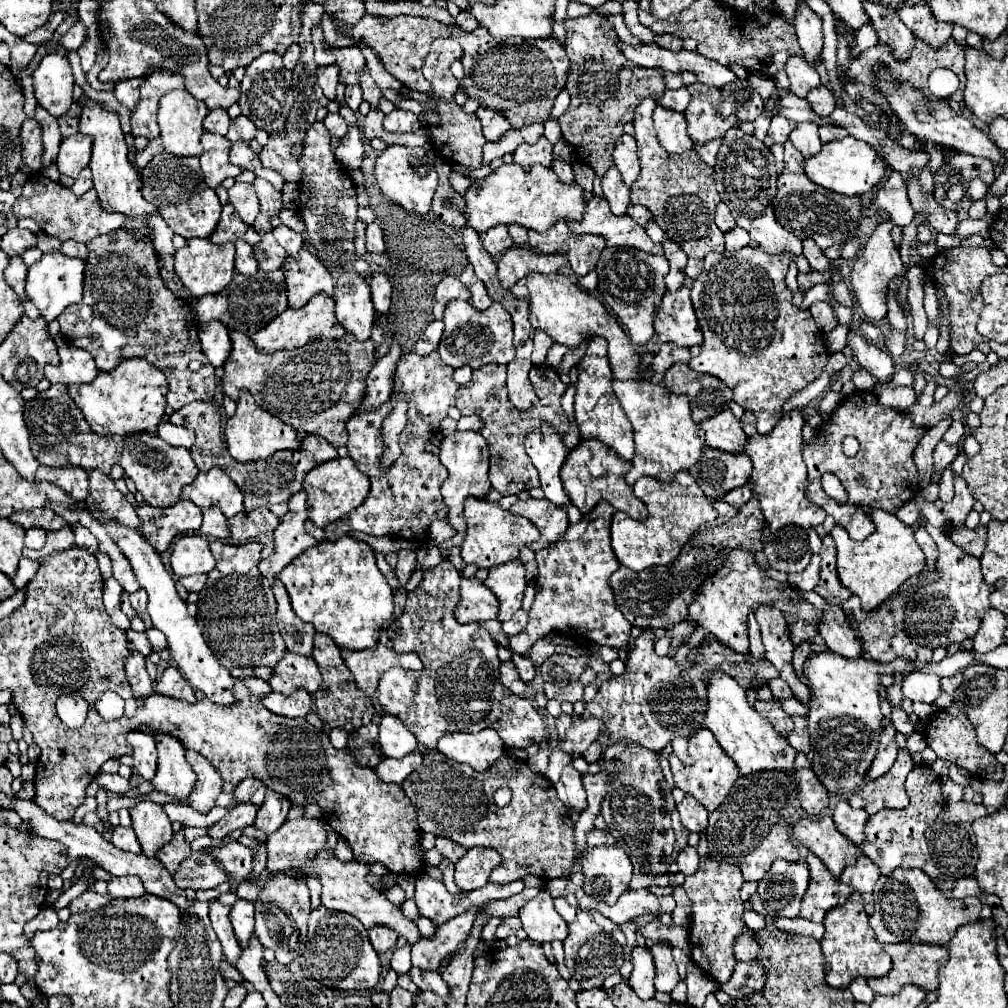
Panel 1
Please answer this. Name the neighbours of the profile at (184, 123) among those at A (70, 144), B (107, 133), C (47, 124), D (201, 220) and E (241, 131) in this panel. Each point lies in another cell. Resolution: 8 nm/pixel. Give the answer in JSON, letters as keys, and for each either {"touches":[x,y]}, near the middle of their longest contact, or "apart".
{"A":"apart","B":"apart","C":"apart","D":{"touches":[180,155]},"E":"apart"}

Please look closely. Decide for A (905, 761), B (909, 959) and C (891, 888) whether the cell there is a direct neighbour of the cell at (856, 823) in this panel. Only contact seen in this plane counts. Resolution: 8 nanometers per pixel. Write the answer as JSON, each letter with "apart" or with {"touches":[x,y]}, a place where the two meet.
{"A":{"touches":[856,808]},"B":"apart","C":"apart"}

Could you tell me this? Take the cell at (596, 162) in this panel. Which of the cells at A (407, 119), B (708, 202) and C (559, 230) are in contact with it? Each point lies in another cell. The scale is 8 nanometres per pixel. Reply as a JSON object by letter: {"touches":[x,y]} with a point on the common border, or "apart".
{"A":"apart","B":{"touches":[639,104]},"C":"apart"}

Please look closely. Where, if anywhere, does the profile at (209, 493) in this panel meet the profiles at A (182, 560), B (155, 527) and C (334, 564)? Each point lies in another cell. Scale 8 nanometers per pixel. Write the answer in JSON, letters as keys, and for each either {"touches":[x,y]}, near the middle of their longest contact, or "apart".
{"A":"apart","B":{"touches":[191,501]},"C":"apart"}

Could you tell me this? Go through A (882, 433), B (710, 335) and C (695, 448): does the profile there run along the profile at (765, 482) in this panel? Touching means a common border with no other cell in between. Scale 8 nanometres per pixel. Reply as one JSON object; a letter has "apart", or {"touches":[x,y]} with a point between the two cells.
{"A":{"touches":[806,483]},"B":{"touches":[755,423]},"C":"apart"}

